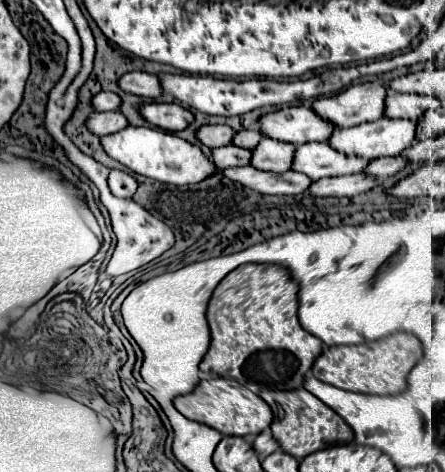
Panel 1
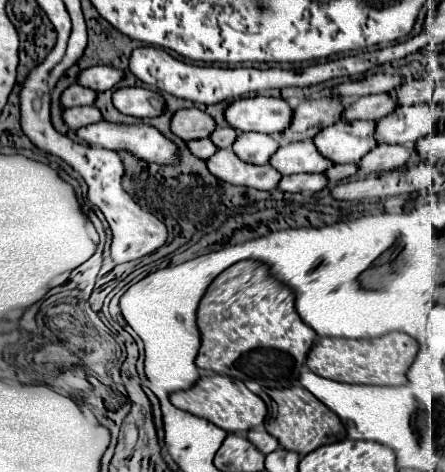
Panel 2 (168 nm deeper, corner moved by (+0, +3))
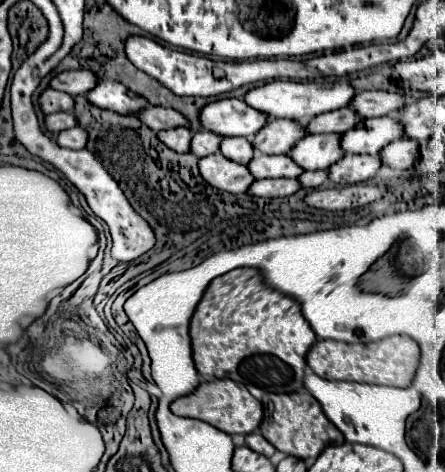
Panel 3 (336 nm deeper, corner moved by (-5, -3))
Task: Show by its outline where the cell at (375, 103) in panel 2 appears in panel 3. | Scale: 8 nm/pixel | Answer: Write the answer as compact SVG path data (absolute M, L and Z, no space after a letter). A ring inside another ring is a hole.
M342 107L336 111L324 113L324 115L316 115L314 119L310 119L304 125L304 131L310 135L314 135L314 133L344 133L344 131L356 127L356 123L358 123L356 113L348 107Z

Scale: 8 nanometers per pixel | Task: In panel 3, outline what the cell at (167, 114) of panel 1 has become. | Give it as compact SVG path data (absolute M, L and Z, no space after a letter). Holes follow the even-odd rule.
M98 79L96 87L86 93L86 99L96 107L110 109L110 111L116 111L122 115L132 115L134 111L140 111L148 105L146 99L132 93L122 83L104 81L104 79Z

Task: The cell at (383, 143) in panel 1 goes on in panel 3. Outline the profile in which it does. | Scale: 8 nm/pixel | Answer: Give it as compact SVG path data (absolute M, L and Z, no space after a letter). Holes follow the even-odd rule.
M306 135L292 151L288 151L288 157L304 171L328 169L342 155L340 135Z

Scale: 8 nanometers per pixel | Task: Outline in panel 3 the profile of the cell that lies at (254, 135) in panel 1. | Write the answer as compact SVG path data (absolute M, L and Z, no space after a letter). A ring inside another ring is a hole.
M210 131L194 133L192 143L190 143L190 153L192 155L204 157L204 155L210 155L210 153L216 153L216 151L220 151L220 137L216 137Z

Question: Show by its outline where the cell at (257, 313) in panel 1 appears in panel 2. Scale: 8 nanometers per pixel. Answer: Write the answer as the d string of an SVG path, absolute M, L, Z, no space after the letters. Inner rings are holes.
M261 261L235 263L209 285L197 309L197 327L201 331L201 349L195 361L199 369L229 375L243 383L257 381L263 387L299 385L299 371L317 339L317 333L305 325L295 311L295 293L285 283L277 281Z

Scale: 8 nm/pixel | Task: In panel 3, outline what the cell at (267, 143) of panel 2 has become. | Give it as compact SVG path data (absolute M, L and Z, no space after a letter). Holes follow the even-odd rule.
M230 137L230 139L220 141L220 153L230 161L246 165L254 155L254 147L252 147L252 143L248 139Z

